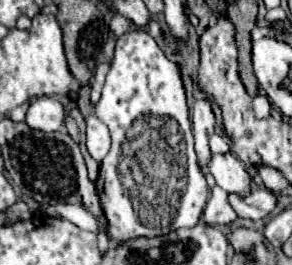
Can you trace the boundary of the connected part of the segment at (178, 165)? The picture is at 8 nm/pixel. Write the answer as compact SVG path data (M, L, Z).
M131 30L117 40L115 58L93 114L107 124L113 140L109 154L101 162L97 178L97 194L107 218L107 234L123 244L125 240L141 236L153 238L175 232L177 228L193 228L201 220L209 190L193 148L193 130L181 68L161 52L157 42L147 32Z

